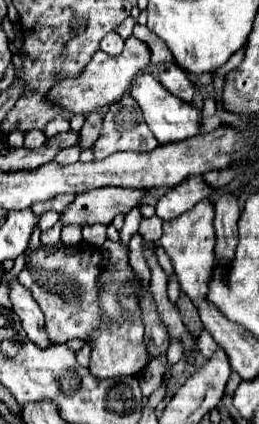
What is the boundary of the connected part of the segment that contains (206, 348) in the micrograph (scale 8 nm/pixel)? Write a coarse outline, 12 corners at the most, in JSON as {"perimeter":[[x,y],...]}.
{"perimeter":[[201,331],[197,343],[207,359],[217,351],[217,343],[207,331]]}

